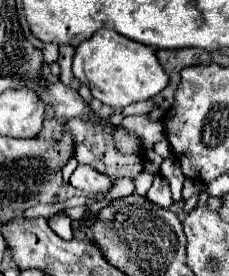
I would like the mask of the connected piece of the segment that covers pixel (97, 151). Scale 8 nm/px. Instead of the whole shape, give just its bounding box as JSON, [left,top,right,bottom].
[66,118,142,180]

